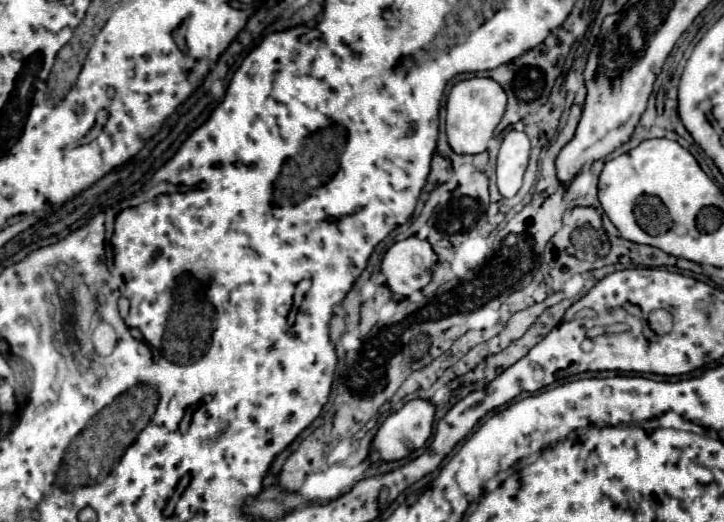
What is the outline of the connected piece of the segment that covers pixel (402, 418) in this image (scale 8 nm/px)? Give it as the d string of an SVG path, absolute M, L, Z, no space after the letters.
M412 399L382 423L374 437L372 449L378 451L384 461L404 459L428 441L432 423L434 403L426 399Z

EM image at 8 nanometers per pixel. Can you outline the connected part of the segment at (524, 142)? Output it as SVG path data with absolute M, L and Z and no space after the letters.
M508 131L496 163L498 189L504 197L514 197L522 187L522 177L530 159L530 139L522 131Z

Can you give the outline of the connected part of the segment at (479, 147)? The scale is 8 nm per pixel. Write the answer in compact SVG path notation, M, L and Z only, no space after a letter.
M472 77L456 83L446 101L446 135L448 143L458 155L476 155L486 151L506 109L504 89L490 77Z

